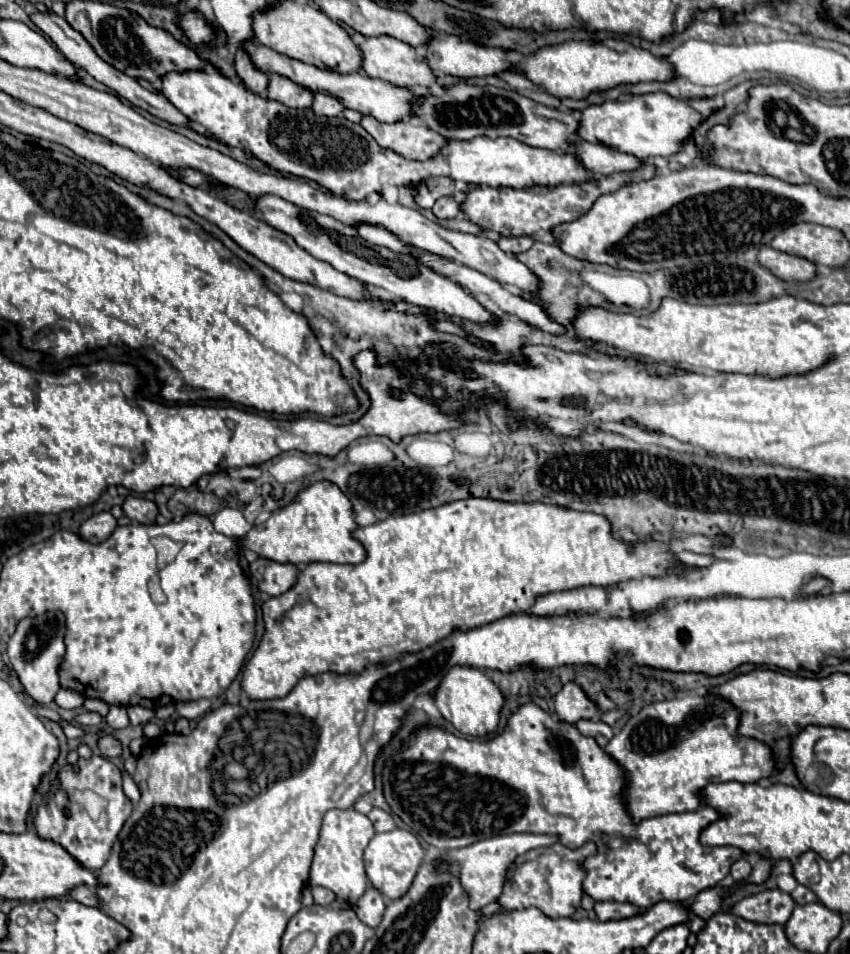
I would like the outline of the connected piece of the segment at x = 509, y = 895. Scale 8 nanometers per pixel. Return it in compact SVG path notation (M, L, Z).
M556 843L552 847L534 849L534 851L524 853L524 857L516 859L510 883L504 885L504 891L498 897L498 903L502 905L504 911L538 907L550 919L572 917L574 909L580 905L580 899L582 899L584 869L580 869L580 865L594 851L596 851L596 845L568 849L562 843Z

